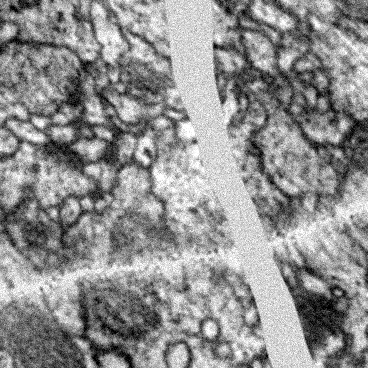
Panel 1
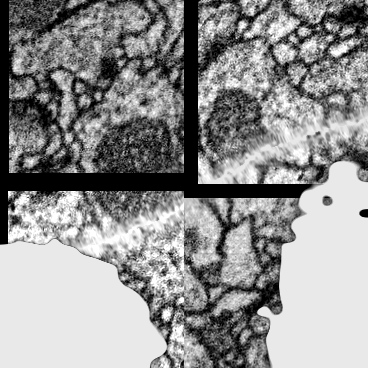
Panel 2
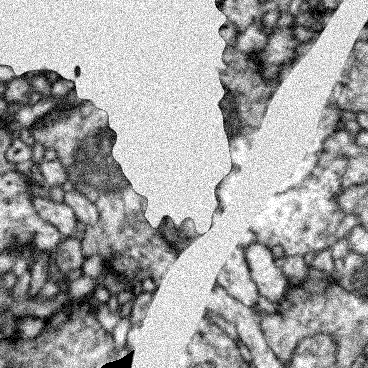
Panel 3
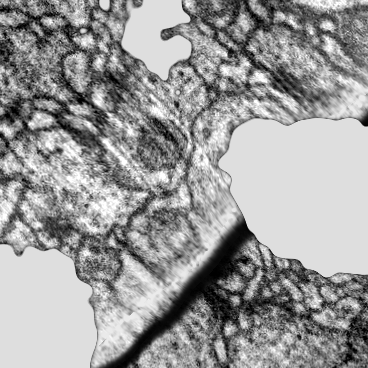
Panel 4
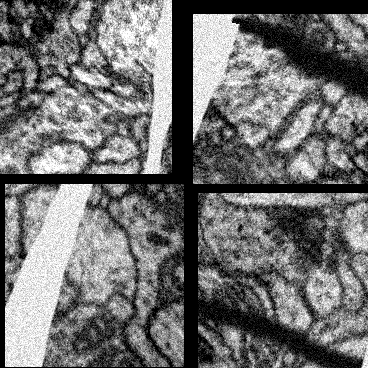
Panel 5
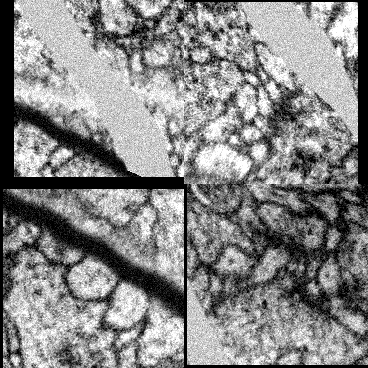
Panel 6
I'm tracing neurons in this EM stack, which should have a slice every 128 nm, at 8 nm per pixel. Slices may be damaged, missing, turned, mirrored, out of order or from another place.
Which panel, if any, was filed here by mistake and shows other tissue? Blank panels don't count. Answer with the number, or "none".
5

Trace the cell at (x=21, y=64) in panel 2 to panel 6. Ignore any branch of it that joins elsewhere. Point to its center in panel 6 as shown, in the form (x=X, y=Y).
(x=304, y=231)

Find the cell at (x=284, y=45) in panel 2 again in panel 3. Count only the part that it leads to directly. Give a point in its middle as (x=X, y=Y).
(x=252, y=41)

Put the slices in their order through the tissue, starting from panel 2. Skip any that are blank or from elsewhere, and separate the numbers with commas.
2, 3, 4, 6, 1

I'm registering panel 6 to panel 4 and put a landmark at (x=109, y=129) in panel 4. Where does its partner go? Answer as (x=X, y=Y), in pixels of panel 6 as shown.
(x=253, y=149)

